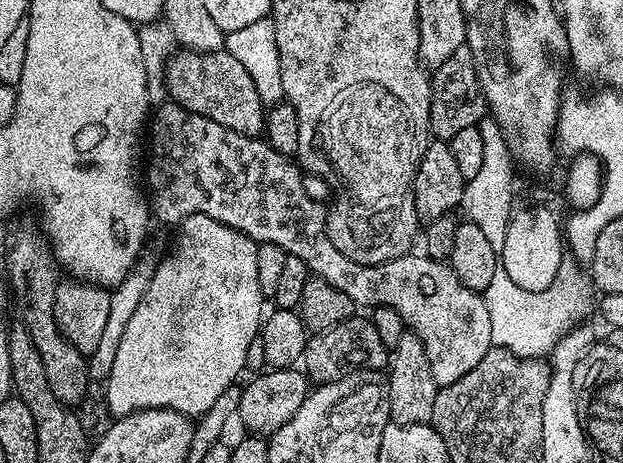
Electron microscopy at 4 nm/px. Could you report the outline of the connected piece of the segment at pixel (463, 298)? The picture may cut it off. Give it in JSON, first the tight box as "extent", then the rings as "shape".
{"extent":[145,101,493,388],"shape":[[[170,101],[154,108],[149,119],[149,131],[150,127],[151,160],[147,163],[145,187],[149,192],[149,211],[154,218],[156,215],[163,223],[178,225],[194,215],[213,217],[213,221],[221,221],[245,233],[258,244],[281,245],[288,255],[301,257],[314,278],[329,281],[333,289],[341,289],[341,293],[345,293],[356,308],[391,306],[401,315],[409,330],[421,337],[425,357],[429,357],[429,373],[433,373],[433,381],[439,388],[461,381],[461,377],[465,377],[465,373],[475,368],[477,361],[491,351],[493,344],[487,303],[480,292],[469,289],[469,285],[461,285],[461,277],[457,277],[450,262],[431,259],[426,253],[408,253],[384,263],[358,263],[345,257],[345,253],[329,241],[327,211],[307,192],[303,184],[304,172],[262,138],[225,129],[225,125],[217,125],[217,121],[186,111],[181,105]]]}

